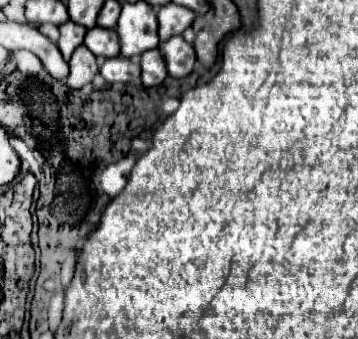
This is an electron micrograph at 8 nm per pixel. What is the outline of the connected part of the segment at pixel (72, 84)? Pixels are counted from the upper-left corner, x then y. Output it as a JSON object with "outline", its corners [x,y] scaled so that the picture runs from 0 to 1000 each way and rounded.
{"outline":[[[232,130],[204,153],[204,165],[193,177],[193,201],[198,201],[198,212],[182,236],[182,248],[204,265],[221,265],[237,248],[249,248],[260,236],[260,224],[277,212],[277,189],[271,189],[265,159]]]}

